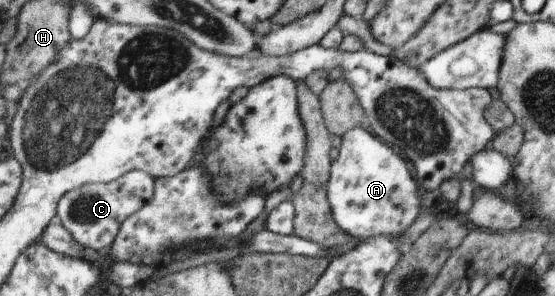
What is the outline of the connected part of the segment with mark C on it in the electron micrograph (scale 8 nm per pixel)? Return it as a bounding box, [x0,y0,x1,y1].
[57,170,156,255]

